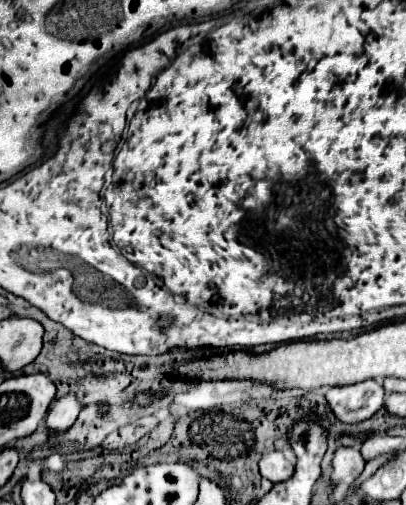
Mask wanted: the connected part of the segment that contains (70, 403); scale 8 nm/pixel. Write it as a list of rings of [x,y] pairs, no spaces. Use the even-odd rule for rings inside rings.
[[[69,392],[67,396],[57,398],[57,400],[53,402],[49,414],[47,414],[47,420],[45,420],[45,422],[47,422],[47,428],[53,430],[53,432],[67,430],[67,428],[75,422],[79,410],[81,410],[81,402],[77,400],[75,394]]]

